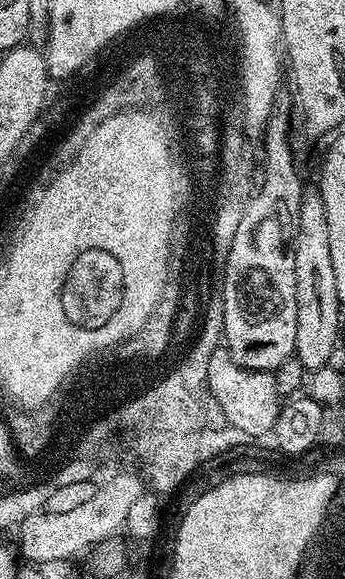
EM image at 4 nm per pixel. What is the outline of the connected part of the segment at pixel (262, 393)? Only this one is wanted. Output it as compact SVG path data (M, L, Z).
M218 348L207 360L207 372L203 376L207 394L227 416L229 424L254 436L268 435L283 405L283 396L275 384L273 374L268 370L248 370L229 355L229 351Z

